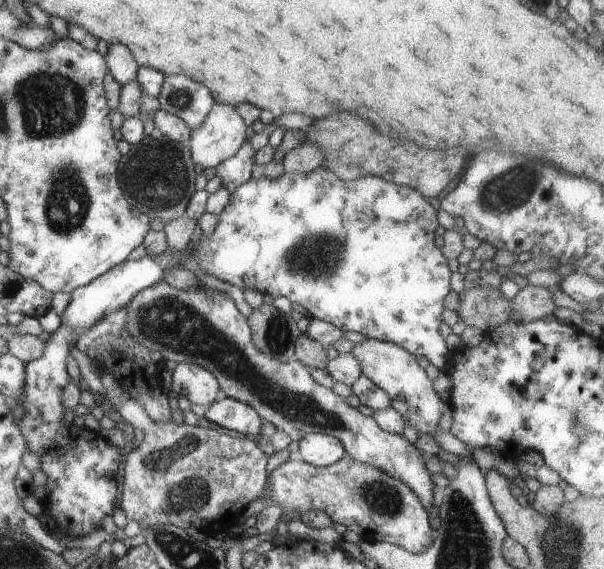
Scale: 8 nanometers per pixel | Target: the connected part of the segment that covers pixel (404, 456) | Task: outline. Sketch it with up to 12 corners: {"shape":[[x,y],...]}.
{"shape":[[160,280],[124,329],[164,361],[208,369],[298,442],[335,437],[426,511],[423,452],[298,360],[252,343],[225,291]]}

